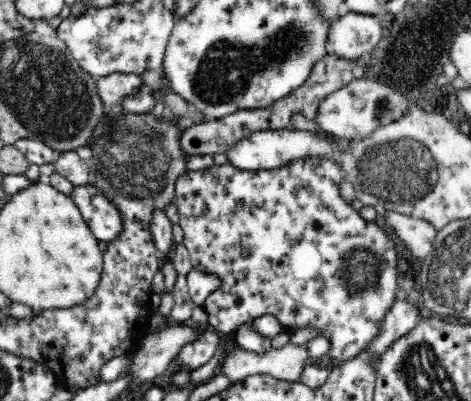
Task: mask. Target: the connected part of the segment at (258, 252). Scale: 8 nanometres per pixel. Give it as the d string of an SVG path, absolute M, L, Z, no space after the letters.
M325 159L292 161L286 167L270 171L264 169L258 171L243 170L231 163L214 164L210 169L202 171L188 170L178 179L175 205L178 207L179 225L184 233L182 243L188 249L191 264L194 269L207 274L216 274L222 280L222 287L218 291L214 291L203 305L207 313L208 328L216 332L220 331L222 334L229 334L233 333L238 325L242 325L246 321L254 321L256 318L268 314L276 316L282 327L289 332L309 323L322 329L320 338L326 337L332 340L332 348L328 353L335 363L343 362L359 354L366 345L370 344L372 339L376 339L386 312L400 295L400 290L396 286L396 251L392 242L388 240L387 231L384 231L383 227L376 226L374 221L364 221L357 211L352 210L352 205L346 204L340 198L338 184L342 181L343 175L337 163L325 161Z

